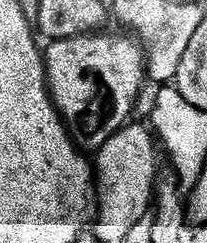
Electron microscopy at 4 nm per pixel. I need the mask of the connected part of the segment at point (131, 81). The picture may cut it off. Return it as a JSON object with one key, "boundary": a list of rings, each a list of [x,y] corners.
{"boundary":[[[95,33],[93,35],[81,35],[71,39],[56,39],[47,46],[44,51],[46,60],[46,81],[50,88],[50,97],[62,117],[63,123],[70,129],[75,144],[83,152],[94,153],[108,141],[122,127],[125,127],[134,106],[138,103],[138,94],[142,91],[142,82],[147,82],[146,56],[142,44],[137,38],[129,34],[106,35],[107,33]]]}

